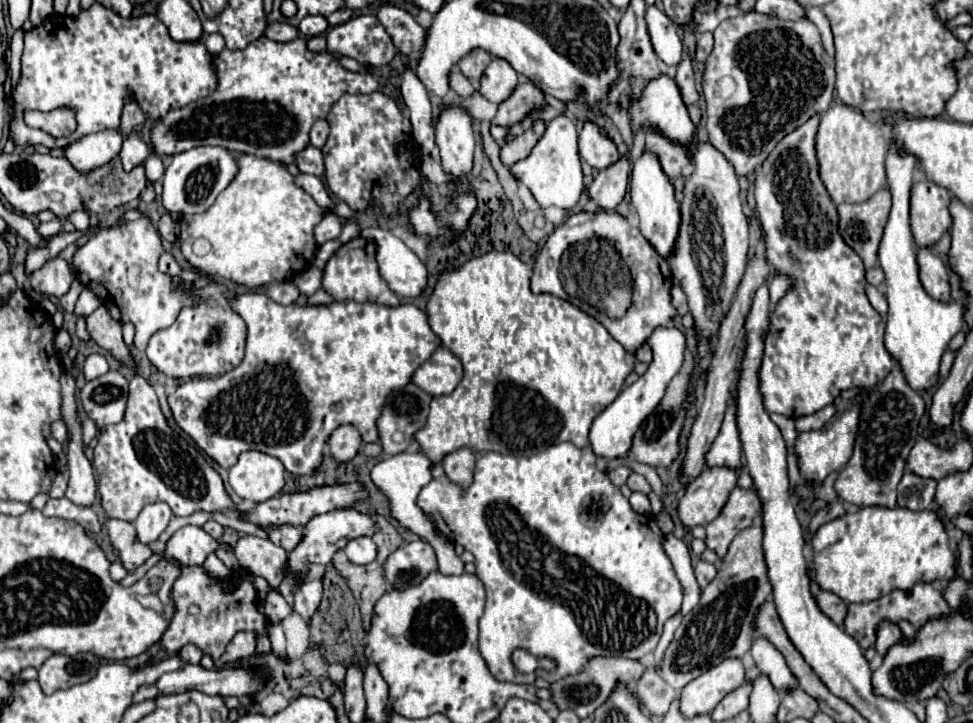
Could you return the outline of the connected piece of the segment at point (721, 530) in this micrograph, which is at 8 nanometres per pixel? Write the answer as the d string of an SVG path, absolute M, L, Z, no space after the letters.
M734 487L720 515L706 525L706 547L716 551L718 557L724 557L732 539L746 527L752 525L752 519L762 513L762 505L754 489Z

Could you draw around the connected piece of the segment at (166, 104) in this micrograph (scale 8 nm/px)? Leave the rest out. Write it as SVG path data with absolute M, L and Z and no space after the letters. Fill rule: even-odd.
M96 1L90 9L80 11L78 17L52 13L42 25L26 31L20 61L20 79L8 97L14 109L10 137L16 145L64 149L84 135L118 129L120 113L128 99L136 101L156 121L170 109L186 107L216 89L214 55L206 51L202 39L196 43L176 43L156 15L144 13L124 19ZM60 107L74 111L76 117L76 131L68 137L54 139L40 129L28 127L22 119L24 109L54 111Z

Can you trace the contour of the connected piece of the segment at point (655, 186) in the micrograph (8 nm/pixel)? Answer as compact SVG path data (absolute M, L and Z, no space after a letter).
M642 153L642 159L636 161L632 169L632 181L630 181L630 195L632 203L636 207L636 213L640 217L640 231L650 241L650 245L662 255L672 255L672 247L678 235L680 227L680 207L674 199L674 187L664 175L658 157L654 153Z

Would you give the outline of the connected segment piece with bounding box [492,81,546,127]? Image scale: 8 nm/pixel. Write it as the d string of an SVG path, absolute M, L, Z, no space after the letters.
M528 81L524 85L518 85L514 89L514 93L504 103L498 105L498 113L492 119L492 125L510 127L514 123L520 123L534 107L540 107L544 103L546 103L546 99L534 83Z

